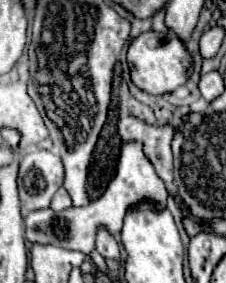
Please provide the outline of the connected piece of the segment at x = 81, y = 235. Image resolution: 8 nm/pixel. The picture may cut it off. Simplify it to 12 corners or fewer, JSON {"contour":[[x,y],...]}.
{"contour":[[140,142],[122,146],[114,178],[84,208],[24,216],[26,240],[90,254],[100,224],[128,208],[166,208],[168,192]]}

